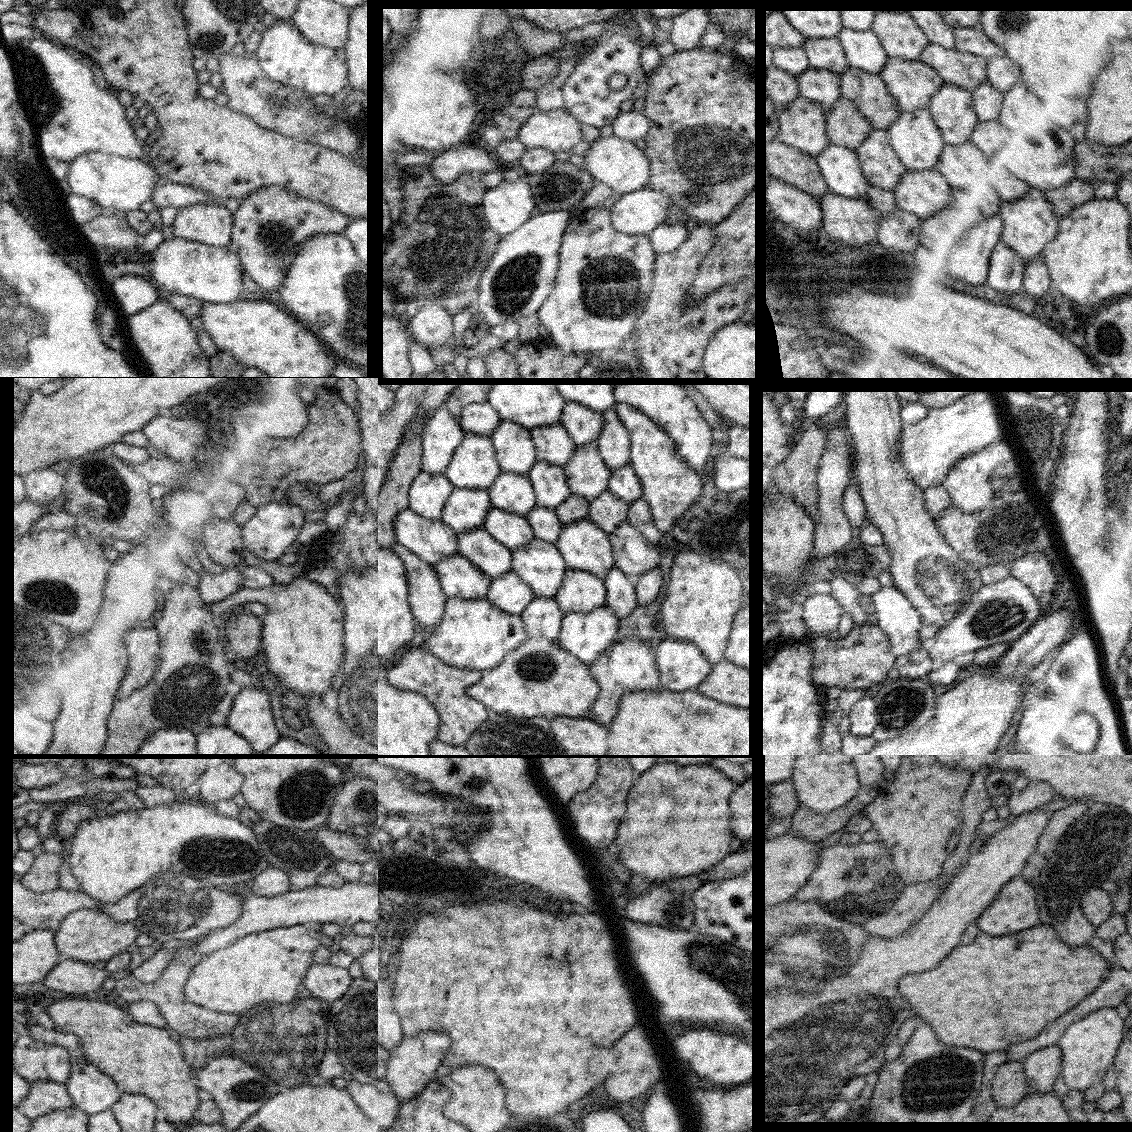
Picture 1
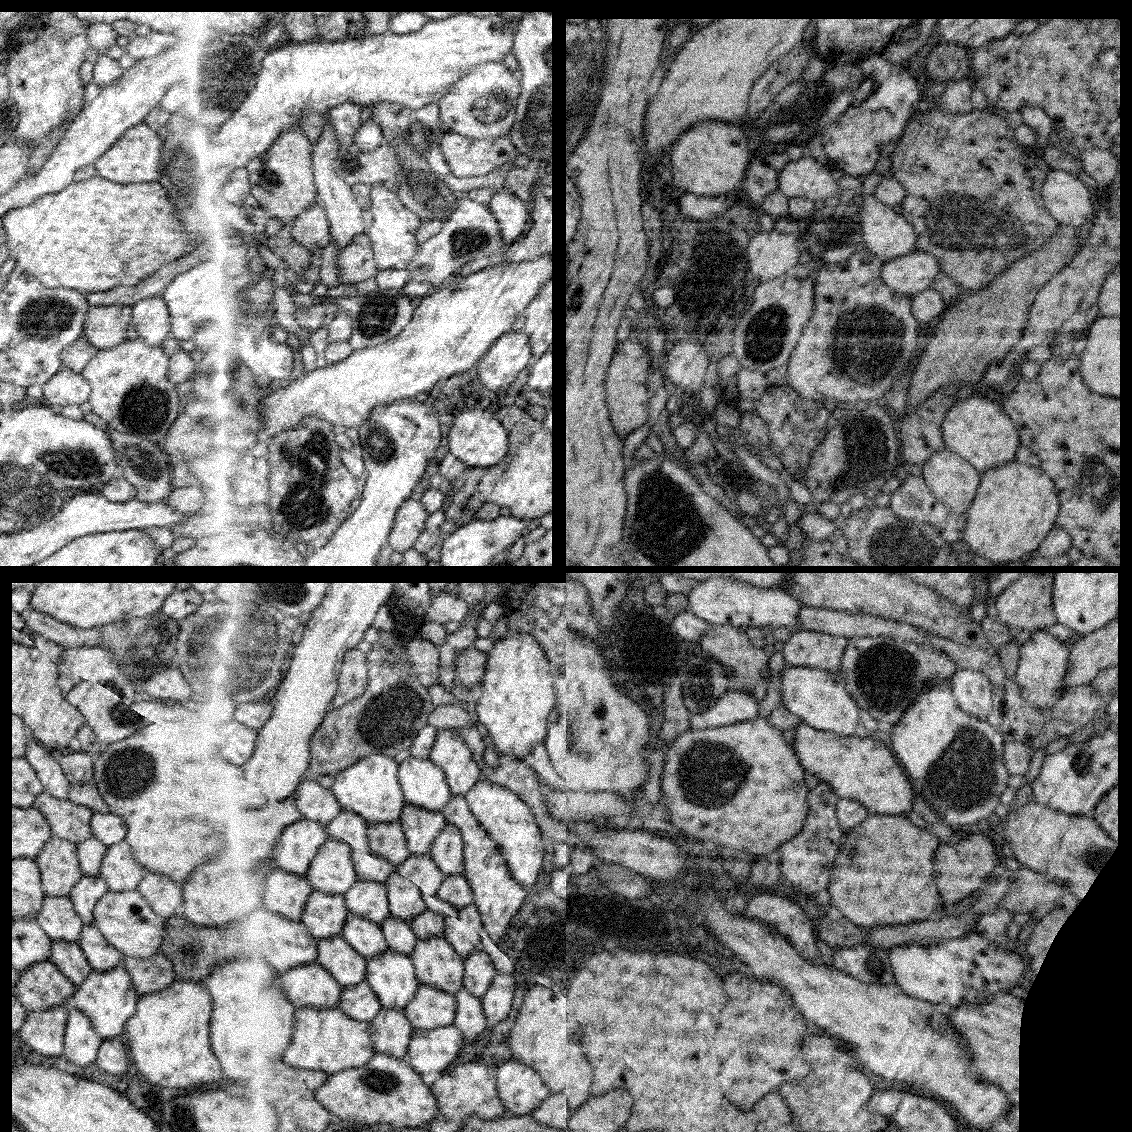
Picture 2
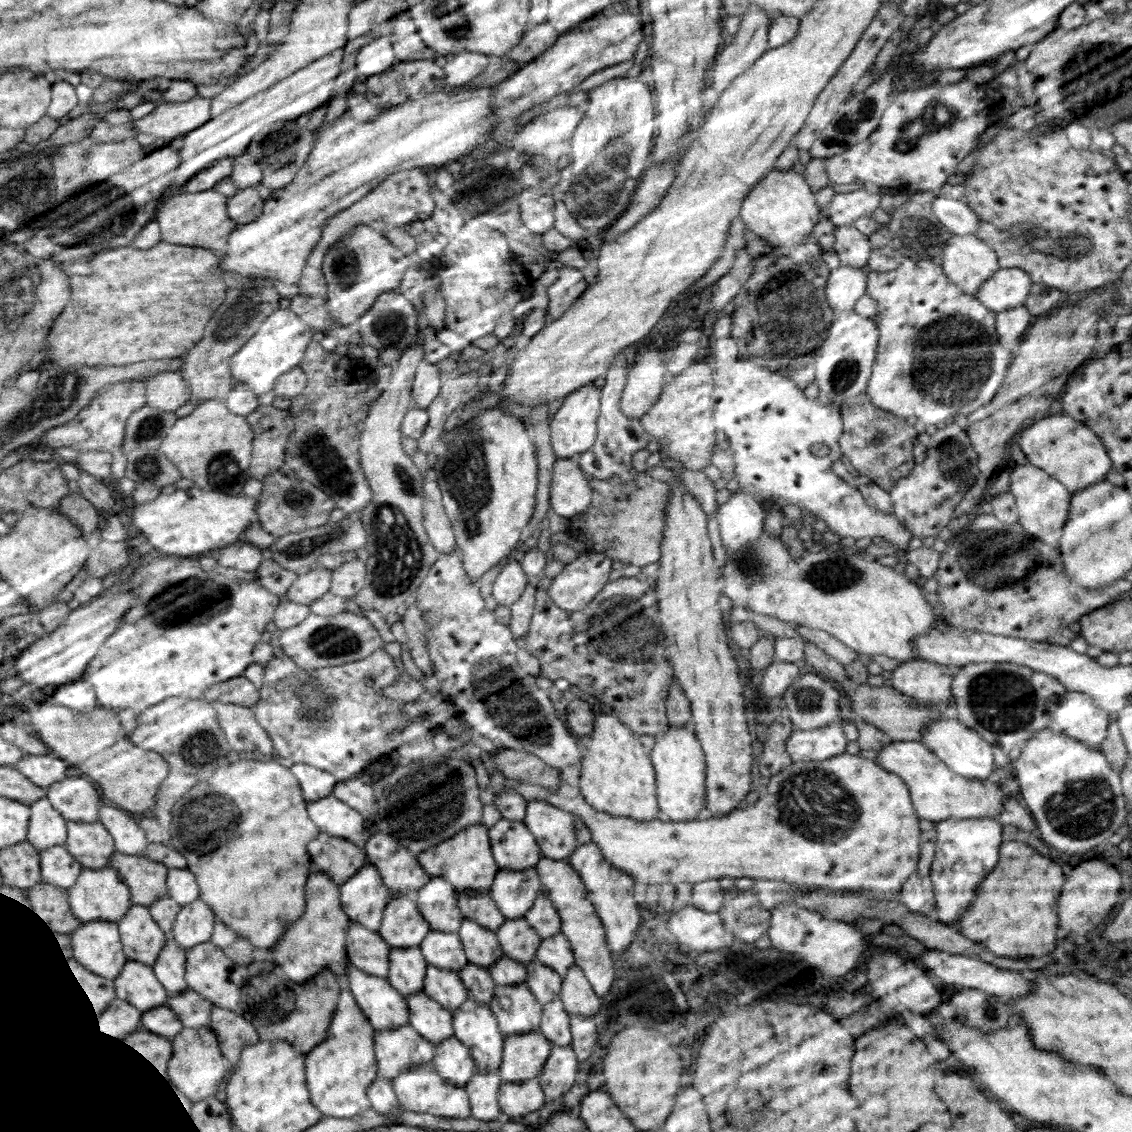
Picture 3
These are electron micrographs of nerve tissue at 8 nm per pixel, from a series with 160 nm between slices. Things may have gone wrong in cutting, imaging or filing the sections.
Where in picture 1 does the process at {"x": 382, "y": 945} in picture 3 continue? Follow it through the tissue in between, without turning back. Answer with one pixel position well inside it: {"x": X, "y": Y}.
{"x": 430, "y": 492}

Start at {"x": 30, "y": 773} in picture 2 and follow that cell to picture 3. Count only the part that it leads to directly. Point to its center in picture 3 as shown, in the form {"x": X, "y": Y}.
{"x": 90, "y": 842}

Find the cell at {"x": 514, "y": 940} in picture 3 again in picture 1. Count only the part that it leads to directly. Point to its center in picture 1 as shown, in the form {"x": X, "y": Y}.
{"x": 587, "y": 472}

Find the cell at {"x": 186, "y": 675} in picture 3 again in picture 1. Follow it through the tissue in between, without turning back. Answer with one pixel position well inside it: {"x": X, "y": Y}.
{"x": 270, "y": 966}

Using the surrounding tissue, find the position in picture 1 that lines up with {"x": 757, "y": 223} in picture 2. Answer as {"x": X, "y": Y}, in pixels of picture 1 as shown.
{"x": 493, "y": 181}

